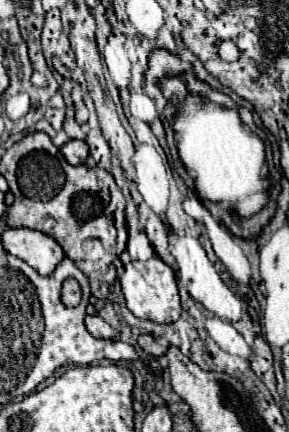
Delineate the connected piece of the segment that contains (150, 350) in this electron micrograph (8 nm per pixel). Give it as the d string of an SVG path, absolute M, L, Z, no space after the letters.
M147 334L147 336L139 336L139 346L143 348L143 352L147 352L149 356L155 356L155 358L159 358L159 356L163 356L163 354L167 352L167 348L161 346L151 334Z

